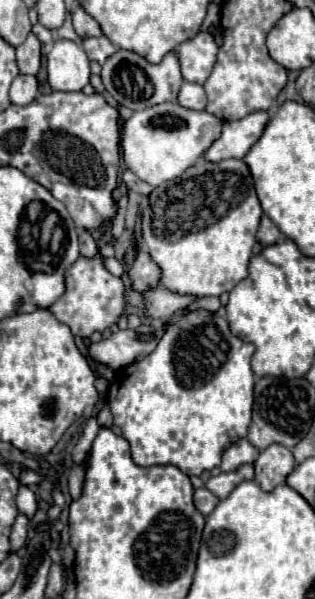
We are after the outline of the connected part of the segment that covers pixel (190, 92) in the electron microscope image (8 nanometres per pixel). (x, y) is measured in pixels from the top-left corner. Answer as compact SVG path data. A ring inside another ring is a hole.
M183 83L179 91L179 105L193 111L203 111L207 105L207 97L201 85L197 83Z

